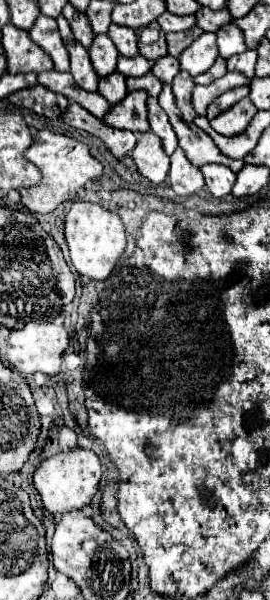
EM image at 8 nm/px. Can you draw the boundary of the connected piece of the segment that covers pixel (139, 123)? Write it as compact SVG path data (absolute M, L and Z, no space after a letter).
M130 91L120 103L112 105L104 115L104 121L114 129L128 131L150 131L148 111L146 111L146 91Z

